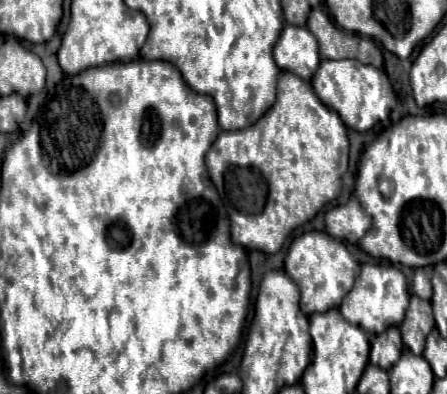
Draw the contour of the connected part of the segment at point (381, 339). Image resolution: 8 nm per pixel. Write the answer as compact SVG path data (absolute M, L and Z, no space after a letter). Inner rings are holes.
M397 327L387 329L385 333L379 333L371 341L371 363L389 371L401 357L403 343L401 333Z

